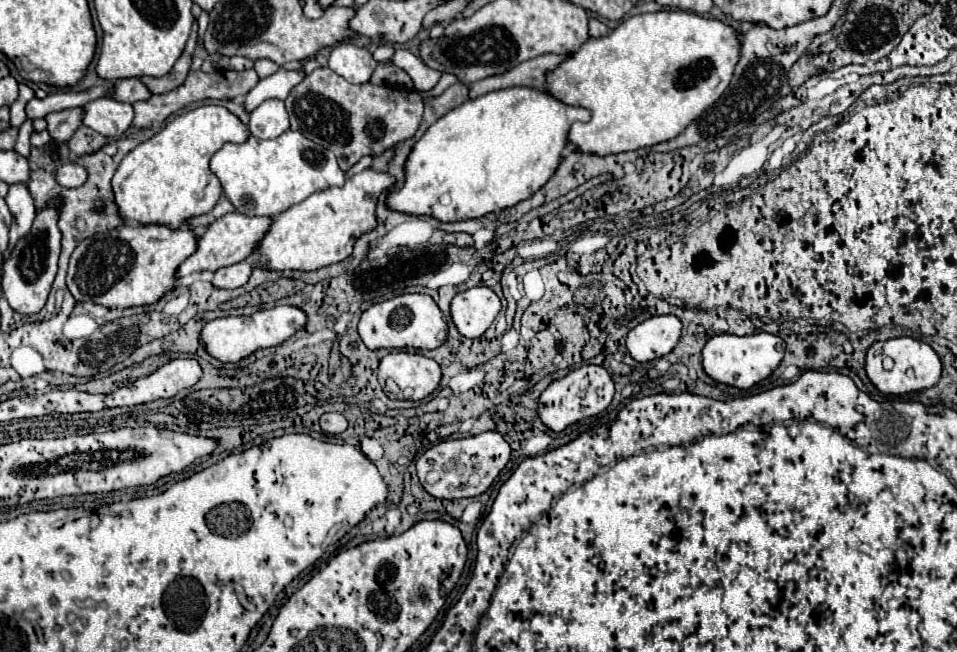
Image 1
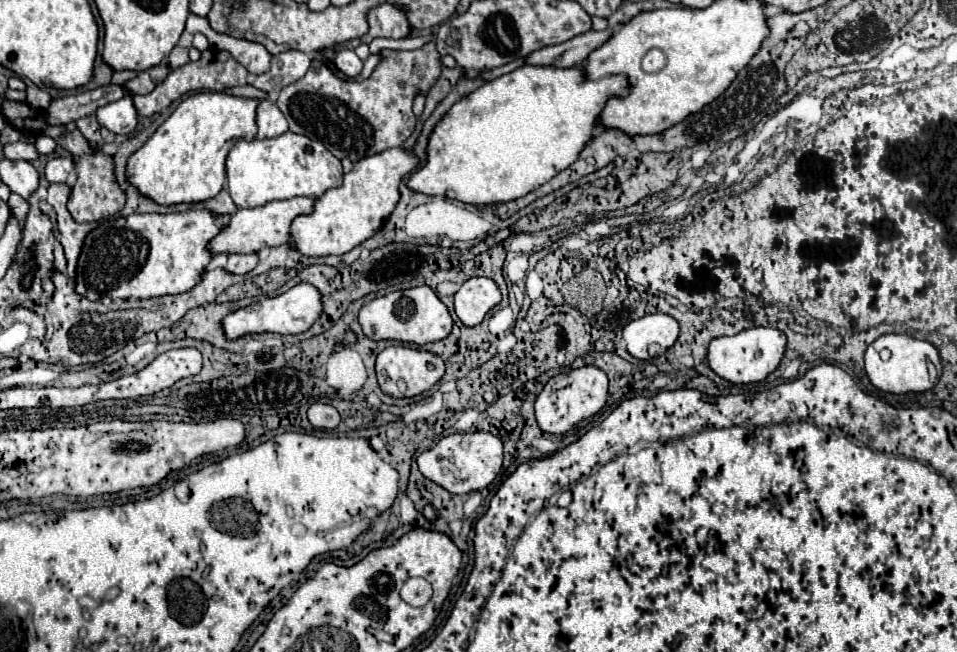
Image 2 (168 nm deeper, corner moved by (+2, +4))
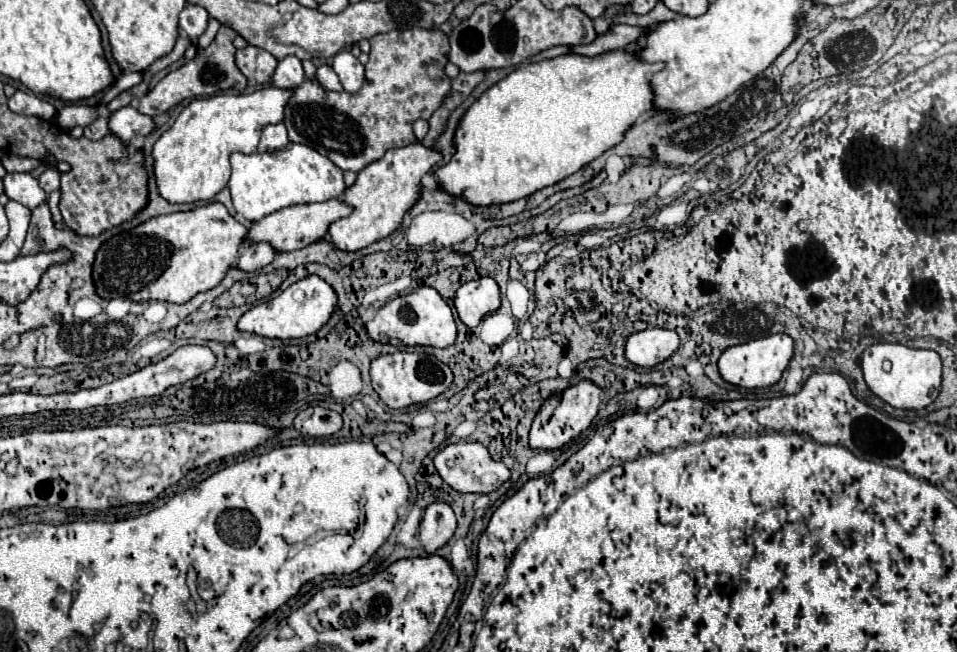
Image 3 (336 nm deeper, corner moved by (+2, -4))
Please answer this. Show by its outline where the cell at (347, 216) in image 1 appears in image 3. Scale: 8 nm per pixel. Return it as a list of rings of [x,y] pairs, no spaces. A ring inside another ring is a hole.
[[[415,141],[407,147],[389,149],[389,153],[385,153],[379,161],[367,165],[357,175],[355,185],[345,191],[345,201],[353,205],[353,213],[333,223],[329,227],[327,239],[343,251],[357,251],[391,235],[401,225],[403,215],[421,199],[423,175],[429,173],[439,161],[441,153],[421,145],[421,141]]]

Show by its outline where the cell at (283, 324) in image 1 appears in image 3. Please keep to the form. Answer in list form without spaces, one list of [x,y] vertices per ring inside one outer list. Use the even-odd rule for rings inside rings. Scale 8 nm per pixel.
[[[307,275],[299,279],[297,283],[289,285],[283,293],[279,293],[275,299],[263,301],[255,307],[251,307],[241,319],[239,319],[239,331],[255,333],[261,337],[277,337],[277,339],[295,339],[317,333],[333,315],[337,307],[337,293],[333,287],[323,281],[319,275]]]

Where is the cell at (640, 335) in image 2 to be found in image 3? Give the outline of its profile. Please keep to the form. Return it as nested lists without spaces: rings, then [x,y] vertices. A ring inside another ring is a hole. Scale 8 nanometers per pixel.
[[[645,329],[633,333],[625,345],[625,357],[637,367],[655,367],[679,349],[679,337],[669,329]]]

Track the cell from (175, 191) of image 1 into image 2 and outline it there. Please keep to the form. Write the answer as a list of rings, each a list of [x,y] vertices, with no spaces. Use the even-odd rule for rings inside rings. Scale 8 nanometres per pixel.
[[[195,93],[127,161],[127,183],[157,205],[199,203],[215,197],[225,183],[225,157],[239,139],[255,139],[257,99],[227,93]]]

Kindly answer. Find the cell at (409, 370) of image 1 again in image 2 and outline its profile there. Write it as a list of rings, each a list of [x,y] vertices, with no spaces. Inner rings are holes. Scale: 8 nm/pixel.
[[[393,345],[383,349],[377,355],[377,381],[381,385],[381,391],[391,395],[391,397],[415,397],[425,393],[427,389],[431,389],[445,373],[445,365],[443,359],[435,353],[429,351],[421,351],[421,349],[409,349],[405,345]],[[399,383],[405,383],[405,391],[401,391]]]

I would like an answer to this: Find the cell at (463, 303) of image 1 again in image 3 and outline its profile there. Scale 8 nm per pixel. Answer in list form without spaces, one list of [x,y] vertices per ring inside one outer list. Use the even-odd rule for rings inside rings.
[[[481,277],[477,281],[467,281],[463,283],[457,293],[455,293],[455,307],[457,307],[457,313],[461,317],[461,321],[467,325],[467,327],[477,327],[479,321],[487,315],[487,313],[493,313],[497,311],[501,305],[501,297],[499,297],[499,285],[495,283],[493,277]]]

